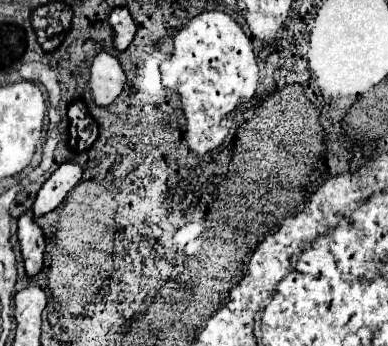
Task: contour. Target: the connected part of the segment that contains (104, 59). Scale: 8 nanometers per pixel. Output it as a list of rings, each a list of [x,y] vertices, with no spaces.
[[[105,51],[93,59],[89,75],[91,75],[89,77],[91,93],[97,107],[111,105],[127,81],[119,59]]]

